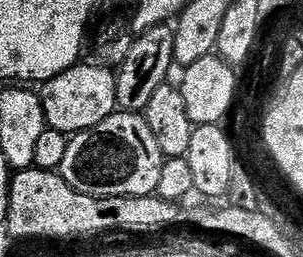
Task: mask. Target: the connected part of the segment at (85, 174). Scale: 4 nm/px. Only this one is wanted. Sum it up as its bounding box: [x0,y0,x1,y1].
[58,114,165,198]

